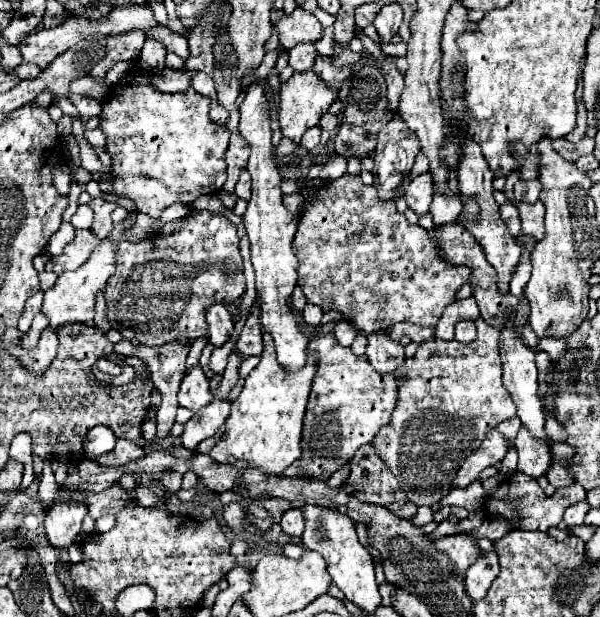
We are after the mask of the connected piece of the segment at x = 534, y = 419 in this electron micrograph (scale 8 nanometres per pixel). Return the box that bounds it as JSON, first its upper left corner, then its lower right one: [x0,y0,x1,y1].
[501,320,545,438]

